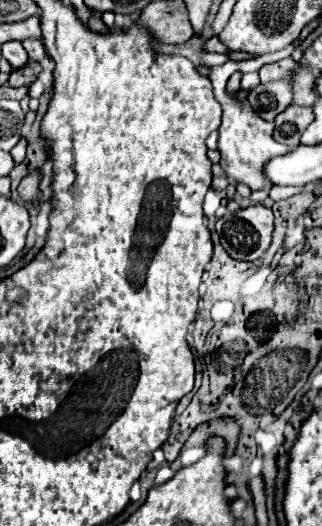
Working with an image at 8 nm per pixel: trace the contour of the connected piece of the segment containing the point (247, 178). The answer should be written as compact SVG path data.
M295 41L290 43L286 48L272 54L265 54L255 59L234 61L228 60L222 66L214 66L210 72L210 82L214 86L214 96L222 106L222 126L218 128L220 138L218 138L218 150L222 154L220 158L220 166L224 168L226 174L230 174L236 182L242 182L246 186L250 186L250 190L270 190L274 184L266 178L264 174L264 166L276 158L276 156L286 156L290 152L288 146L276 142L272 138L274 132L274 124L272 122L264 122L260 116L254 114L254 110L250 108L248 100L238 100L236 96L228 96L226 94L226 82L228 78L236 71L248 73L259 71L264 64L274 63L278 60L290 57L296 49Z

